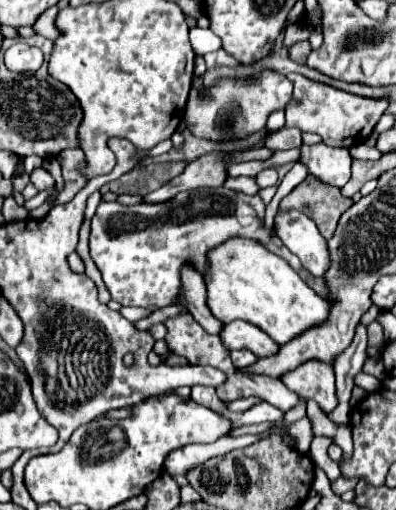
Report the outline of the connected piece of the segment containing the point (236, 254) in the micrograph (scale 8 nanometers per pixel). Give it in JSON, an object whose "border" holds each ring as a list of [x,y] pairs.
{"border":[[[231,237],[207,251],[203,279],[207,287],[207,307],[215,319],[221,323],[231,323],[235,319],[249,321],[279,345],[285,345],[291,337],[303,333],[303,329],[327,319],[329,303],[319,297],[285,259],[267,251],[253,239]]]}

